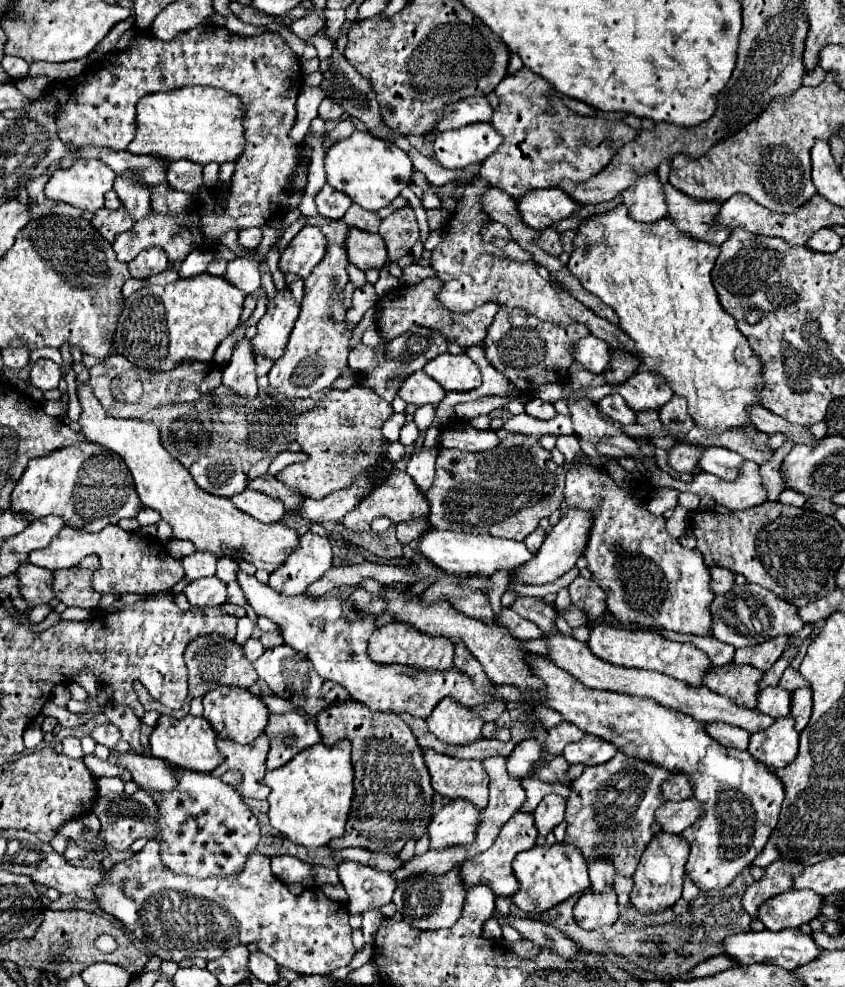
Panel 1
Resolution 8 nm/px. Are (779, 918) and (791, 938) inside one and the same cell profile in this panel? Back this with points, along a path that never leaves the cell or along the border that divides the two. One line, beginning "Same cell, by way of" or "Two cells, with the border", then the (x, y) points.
Two cells, with the border (766, 929), (769, 929), (770, 931), (783, 931), (791, 928), (800, 928)

